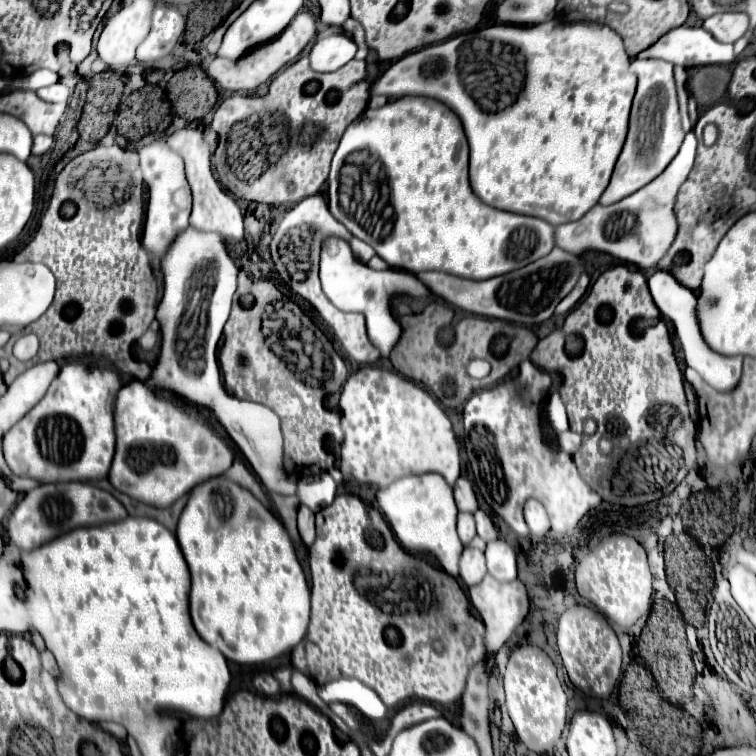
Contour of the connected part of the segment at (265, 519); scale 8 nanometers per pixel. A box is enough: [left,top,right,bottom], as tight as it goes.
[176,476,310,664]

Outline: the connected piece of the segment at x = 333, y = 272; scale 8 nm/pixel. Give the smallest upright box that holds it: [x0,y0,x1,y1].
[320,238,430,356]

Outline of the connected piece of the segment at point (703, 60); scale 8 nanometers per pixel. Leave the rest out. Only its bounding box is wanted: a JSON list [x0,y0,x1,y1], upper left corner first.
[638,26,736,68]

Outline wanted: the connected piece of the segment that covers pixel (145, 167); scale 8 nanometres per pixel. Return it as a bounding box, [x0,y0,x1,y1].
[140,140,192,258]

